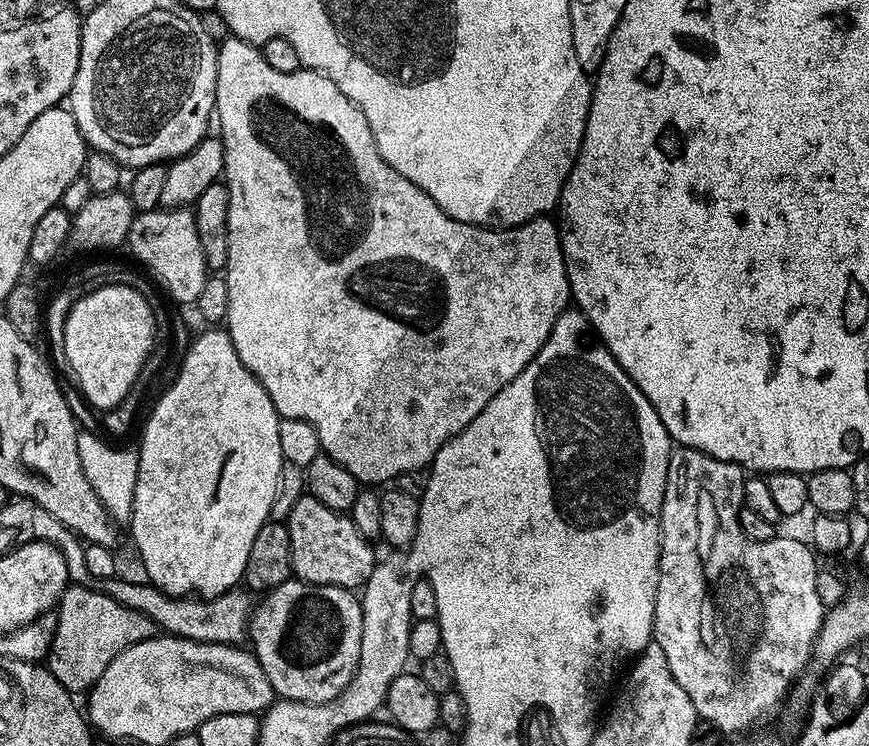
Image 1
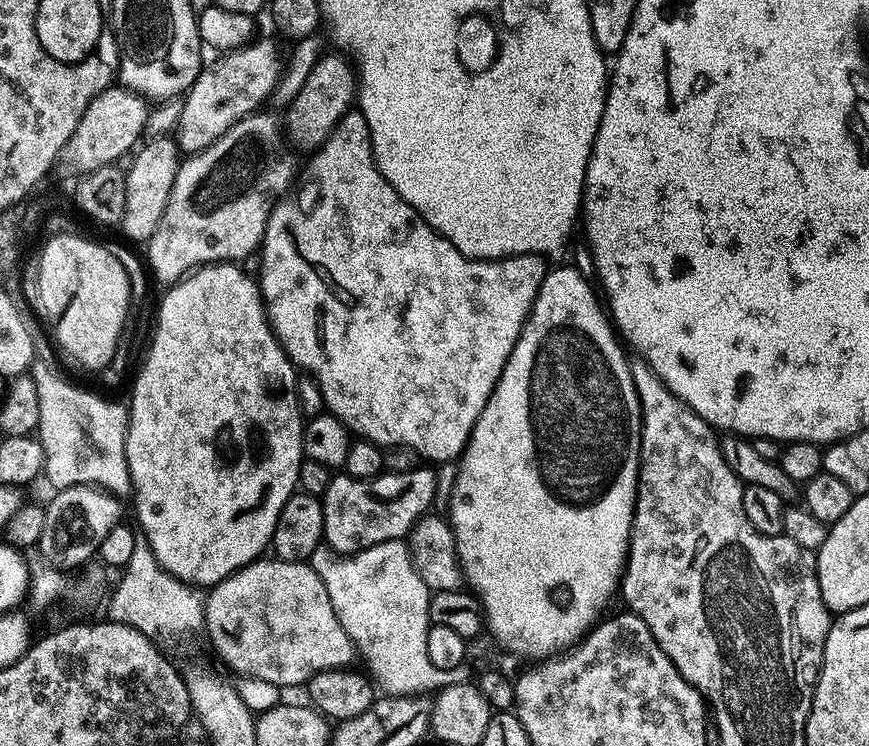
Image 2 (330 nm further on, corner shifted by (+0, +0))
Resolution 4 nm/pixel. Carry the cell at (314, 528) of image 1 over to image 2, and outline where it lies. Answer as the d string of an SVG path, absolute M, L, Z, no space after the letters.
M416 468L404 476L405 484L397 496L379 496L371 492L369 485L356 480L347 474L336 474L331 477L325 490L322 503L324 506L324 539L323 543L337 557L355 556L357 552L368 547L378 546L388 539L404 540L412 530L412 525L433 507L433 500L438 496L437 473L431 468Z

